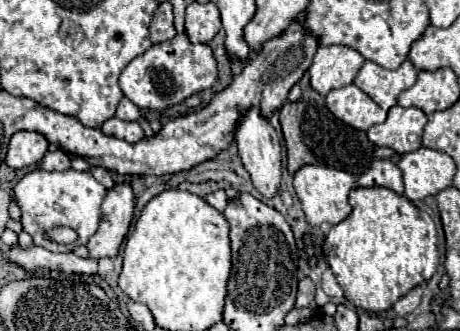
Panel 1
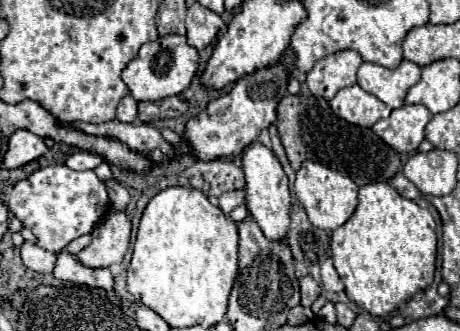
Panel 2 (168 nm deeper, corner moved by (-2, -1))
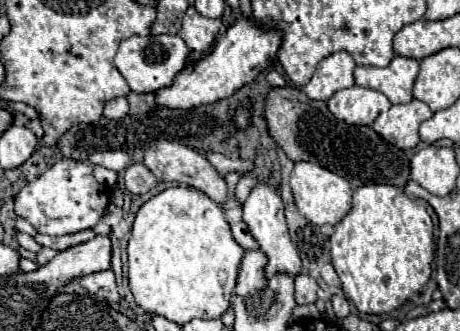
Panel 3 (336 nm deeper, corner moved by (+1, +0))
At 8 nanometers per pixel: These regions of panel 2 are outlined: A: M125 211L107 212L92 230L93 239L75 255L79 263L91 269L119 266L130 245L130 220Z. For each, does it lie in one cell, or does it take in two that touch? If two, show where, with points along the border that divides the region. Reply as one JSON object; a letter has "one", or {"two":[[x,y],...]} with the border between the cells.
{"A":"one"}

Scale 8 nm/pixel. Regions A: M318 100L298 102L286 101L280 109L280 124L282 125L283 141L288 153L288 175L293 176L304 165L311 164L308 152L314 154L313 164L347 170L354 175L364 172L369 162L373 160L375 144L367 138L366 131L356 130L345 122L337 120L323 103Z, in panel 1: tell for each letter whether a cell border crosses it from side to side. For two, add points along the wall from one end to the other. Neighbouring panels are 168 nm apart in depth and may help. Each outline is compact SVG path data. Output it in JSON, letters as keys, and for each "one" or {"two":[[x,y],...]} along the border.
{"A":"one"}

